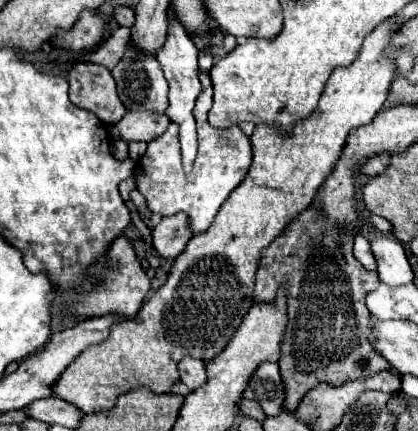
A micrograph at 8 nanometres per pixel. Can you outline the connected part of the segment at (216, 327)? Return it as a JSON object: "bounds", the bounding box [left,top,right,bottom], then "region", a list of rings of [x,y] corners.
{"bounds":[54,20,396,414],"region":[[[390,20],[382,22],[382,24],[364,40],[364,46],[362,46],[362,50],[360,50],[356,62],[354,62],[352,66],[348,66],[348,68],[336,68],[336,70],[332,72],[332,76],[330,76],[330,80],[328,80],[328,84],[326,84],[326,88],[324,88],[324,92],[322,92],[322,96],[320,96],[318,108],[316,108],[306,120],[298,122],[298,124],[294,126],[294,132],[292,132],[290,136],[280,136],[280,134],[274,130],[274,126],[256,126],[256,128],[254,128],[254,134],[252,134],[252,138],[250,138],[250,142],[252,142],[252,166],[250,166],[246,178],[244,178],[242,184],[228,196],[228,200],[222,204],[222,208],[220,208],[220,212],[216,214],[212,226],[210,226],[206,232],[196,234],[196,236],[188,242],[186,250],[174,260],[172,270],[170,270],[170,274],[168,274],[168,280],[166,280],[166,282],[158,288],[158,292],[148,300],[148,318],[146,318],[146,314],[144,314],[146,308],[142,308],[142,312],[138,312],[134,318],[116,322],[116,324],[112,326],[112,330],[110,330],[108,340],[104,340],[104,342],[98,344],[98,346],[90,346],[88,350],[84,350],[84,352],[66,368],[66,372],[62,374],[62,378],[54,384],[54,394],[56,394],[58,398],[76,404],[84,414],[94,414],[94,412],[100,412],[100,410],[110,410],[110,408],[114,408],[118,396],[122,396],[122,394],[126,394],[126,392],[130,392],[130,390],[134,390],[134,388],[146,386],[146,388],[150,388],[154,394],[168,394],[168,392],[172,390],[172,386],[180,380],[178,362],[180,362],[184,356],[192,356],[192,358],[198,358],[198,360],[202,360],[202,362],[210,362],[210,360],[214,360],[214,356],[218,356],[218,354],[224,350],[226,342],[232,340],[232,336],[234,336],[238,324],[242,322],[242,318],[246,316],[246,312],[254,306],[254,276],[256,276],[260,252],[262,252],[264,248],[268,248],[270,242],[272,242],[276,236],[280,236],[280,234],[284,232],[284,228],[290,224],[290,220],[298,218],[300,212],[306,210],[306,206],[312,204],[314,194],[318,192],[318,188],[322,186],[322,182],[326,180],[326,176],[330,174],[330,168],[334,168],[336,160],[340,158],[342,146],[344,146],[344,142],[346,142],[350,130],[354,130],[354,128],[358,128],[358,126],[370,124],[370,122],[374,120],[374,116],[382,110],[382,106],[384,106],[384,102],[386,102],[386,92],[390,90],[390,80],[396,76],[396,66],[394,66],[390,60],[386,60],[386,56],[384,56],[384,48],[386,48],[386,44],[390,42],[390,38],[392,38],[394,34],[396,34],[396,32],[390,28]]]}

